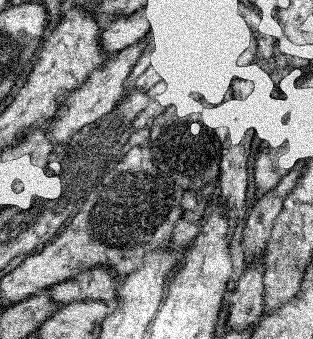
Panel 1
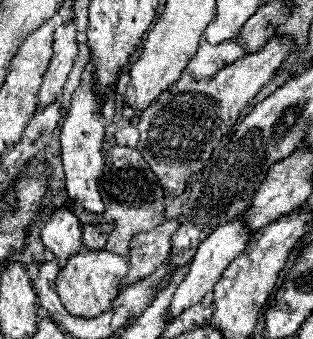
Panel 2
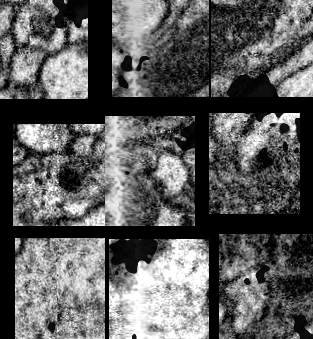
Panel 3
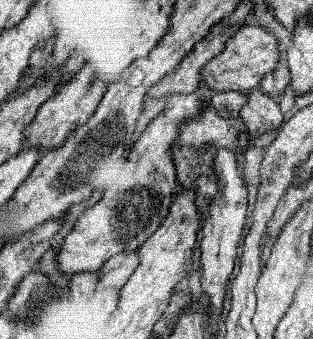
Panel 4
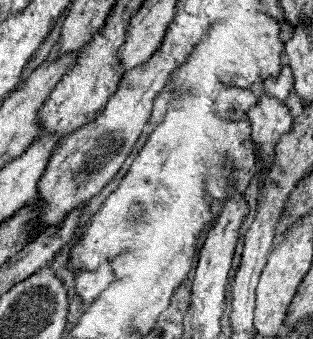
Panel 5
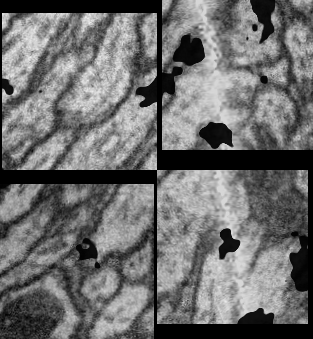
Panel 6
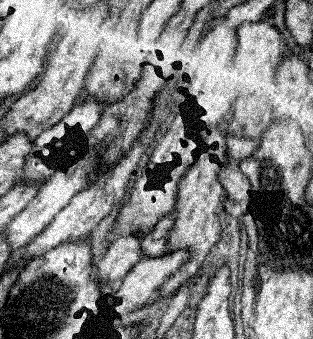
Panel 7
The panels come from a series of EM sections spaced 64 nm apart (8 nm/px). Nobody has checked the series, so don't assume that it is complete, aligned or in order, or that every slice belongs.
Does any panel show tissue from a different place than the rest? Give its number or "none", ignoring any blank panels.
3

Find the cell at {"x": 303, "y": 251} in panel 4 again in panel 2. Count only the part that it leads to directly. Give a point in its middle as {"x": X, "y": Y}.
{"x": 2, "y": 124}

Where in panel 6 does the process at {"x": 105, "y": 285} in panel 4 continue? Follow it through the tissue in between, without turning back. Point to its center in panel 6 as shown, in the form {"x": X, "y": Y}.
{"x": 135, "y": 267}

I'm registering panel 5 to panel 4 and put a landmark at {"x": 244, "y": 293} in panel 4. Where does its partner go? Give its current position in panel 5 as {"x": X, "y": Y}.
{"x": 244, "y": 288}

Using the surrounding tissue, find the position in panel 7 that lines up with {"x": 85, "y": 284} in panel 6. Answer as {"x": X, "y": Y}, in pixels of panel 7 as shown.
{"x": 96, "y": 269}

